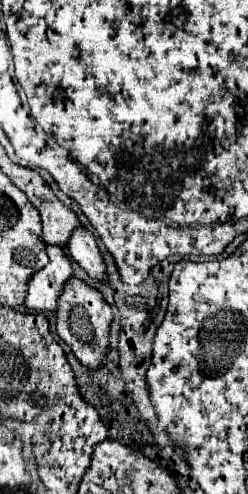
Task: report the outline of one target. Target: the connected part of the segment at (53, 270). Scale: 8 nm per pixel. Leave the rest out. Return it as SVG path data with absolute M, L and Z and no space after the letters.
M46 245L46 253L50 257L48 265L36 271L28 281L24 307L30 311L56 311L56 299L64 283L72 277L70 259L64 255L62 247Z

